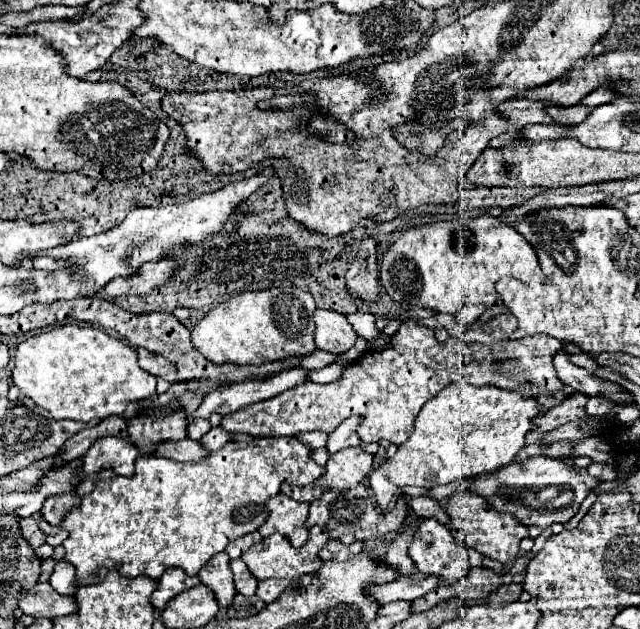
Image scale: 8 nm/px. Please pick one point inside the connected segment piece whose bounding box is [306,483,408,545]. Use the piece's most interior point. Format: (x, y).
(350, 516)

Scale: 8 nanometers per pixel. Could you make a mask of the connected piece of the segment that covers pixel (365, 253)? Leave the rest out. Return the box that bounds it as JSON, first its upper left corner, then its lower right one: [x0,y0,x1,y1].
[346,239,380,303]

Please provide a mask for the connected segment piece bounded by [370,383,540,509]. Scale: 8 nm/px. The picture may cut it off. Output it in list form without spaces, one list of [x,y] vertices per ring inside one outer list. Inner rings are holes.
[[[450,383],[444,387],[434,399],[426,401],[426,405],[420,409],[414,431],[408,437],[406,443],[402,443],[392,459],[386,459],[376,471],[370,475],[370,487],[374,489],[376,501],[382,509],[388,507],[392,501],[392,495],[396,495],[402,487],[436,487],[446,485],[452,481],[464,481],[482,473],[496,471],[504,465],[508,465],[516,453],[526,445],[526,433],[532,431],[532,419],[540,413],[540,407],[534,399],[524,399],[522,395],[514,391],[504,391],[492,385],[474,387],[468,383]]]

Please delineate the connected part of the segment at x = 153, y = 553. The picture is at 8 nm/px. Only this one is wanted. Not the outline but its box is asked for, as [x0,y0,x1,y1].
[62,437,324,587]

